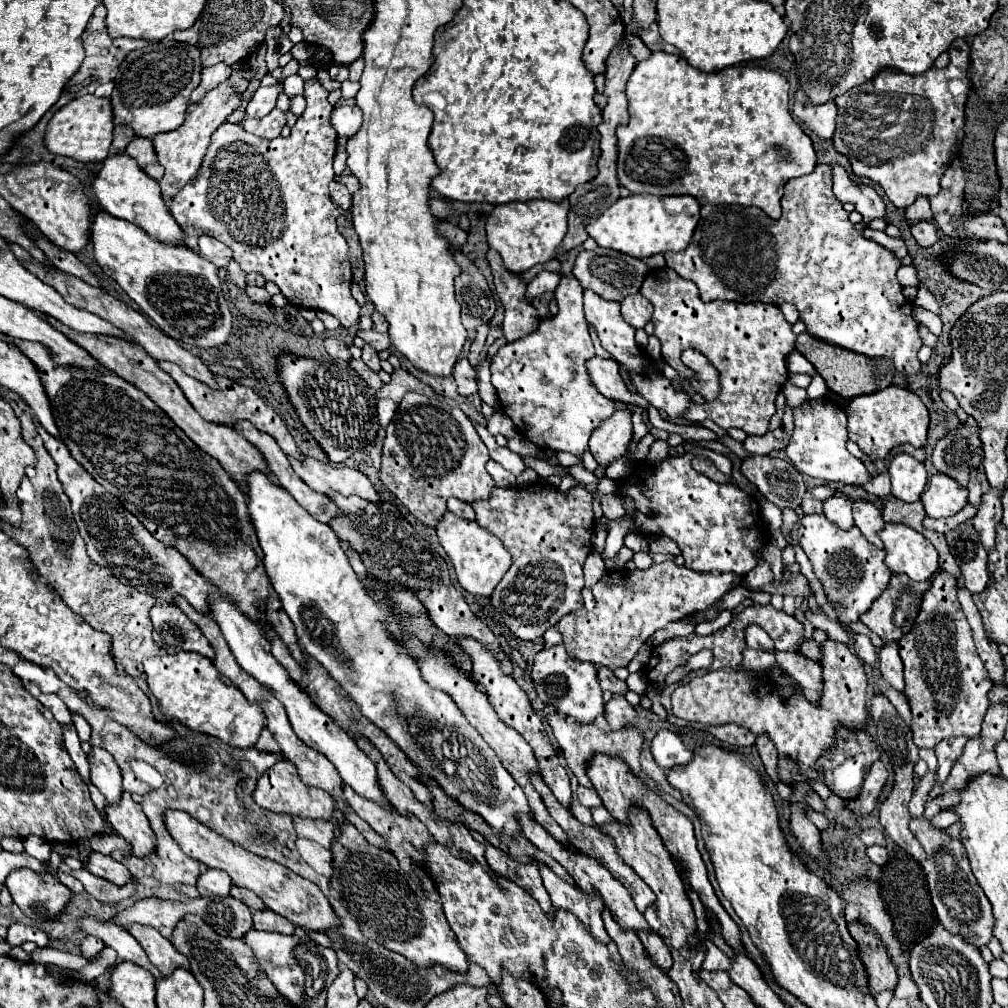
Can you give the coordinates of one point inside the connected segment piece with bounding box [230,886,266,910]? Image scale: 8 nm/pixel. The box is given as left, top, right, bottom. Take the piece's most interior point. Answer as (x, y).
(248, 897)

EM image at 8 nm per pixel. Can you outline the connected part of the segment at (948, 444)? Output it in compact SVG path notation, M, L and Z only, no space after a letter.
M958 424L954 432L948 432L942 440L938 440L932 452L932 462L938 472L966 486L968 472L978 468L982 462L982 442L978 440L978 428Z

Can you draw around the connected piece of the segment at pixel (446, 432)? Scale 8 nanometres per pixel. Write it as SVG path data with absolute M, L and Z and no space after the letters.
M408 392L398 404L396 416L386 428L380 480L422 524L436 526L446 512L446 500L450 496L456 496L468 504L472 504L478 498L486 500L486 496L490 496L494 480L490 480L490 474L484 468L488 460L490 456L486 452L486 446L478 440L478 434L474 432L470 418L458 406L454 406L448 400L438 400L438 398L428 398L424 394Z

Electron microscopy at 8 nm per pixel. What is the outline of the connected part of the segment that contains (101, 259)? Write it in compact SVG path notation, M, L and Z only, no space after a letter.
M98 212L92 224L94 258L106 276L118 282L118 286L140 306L140 310L154 320L154 324L170 338L190 344L194 348L218 348L228 342L232 332L232 312L228 308L222 282L218 278L218 268L206 258L196 254L186 246L164 246L150 240L136 224L124 222L110 216L108 212Z

